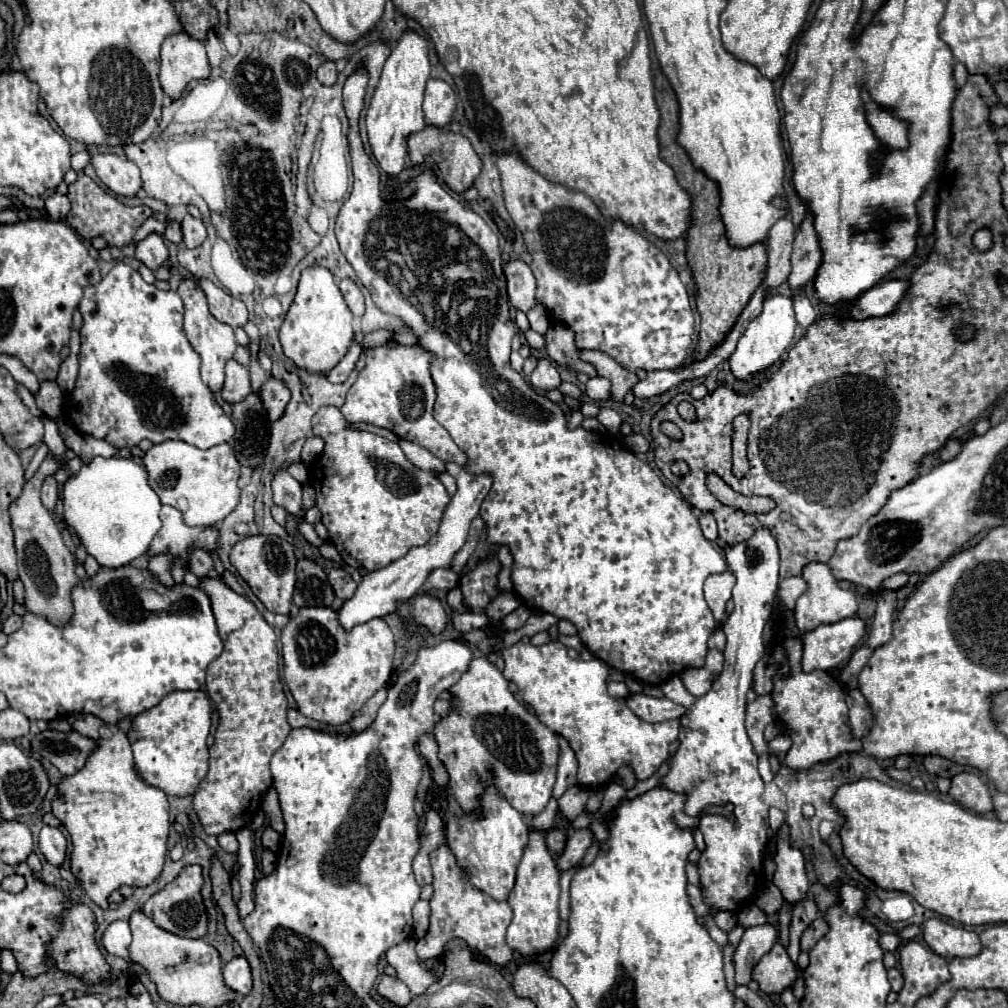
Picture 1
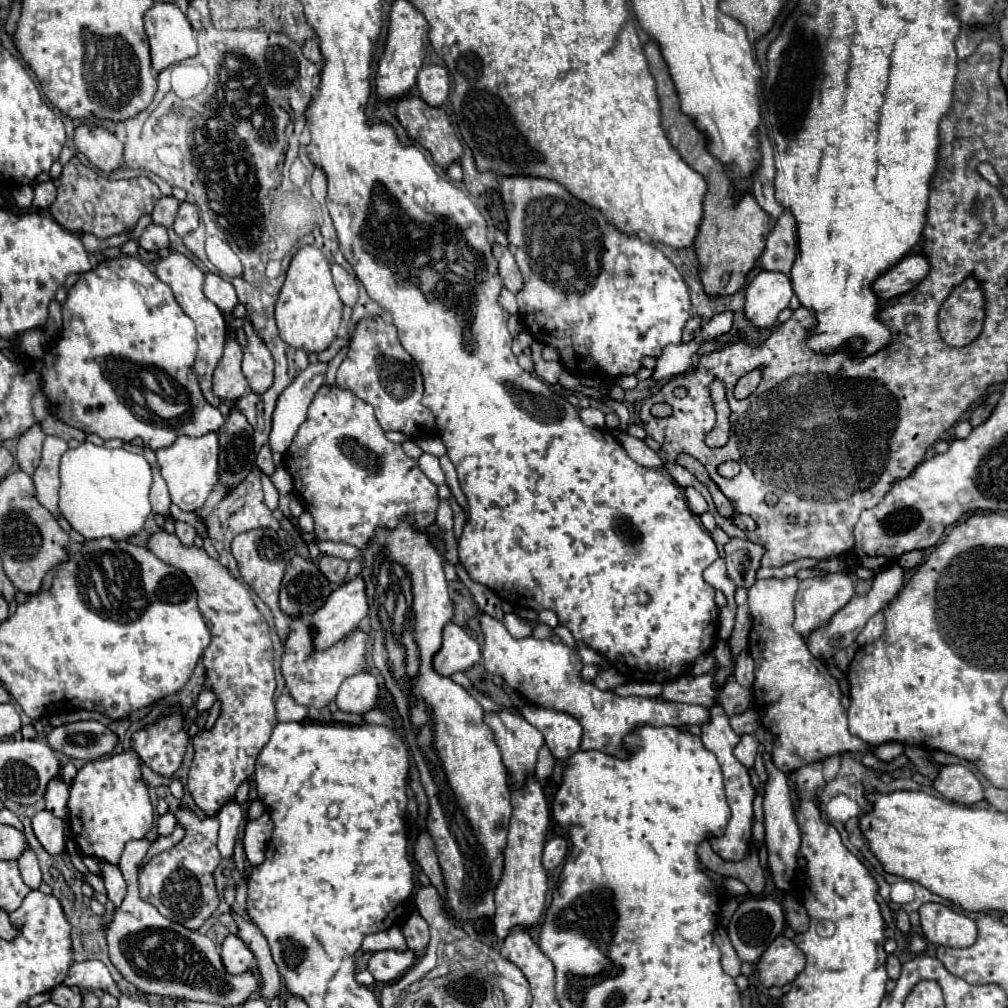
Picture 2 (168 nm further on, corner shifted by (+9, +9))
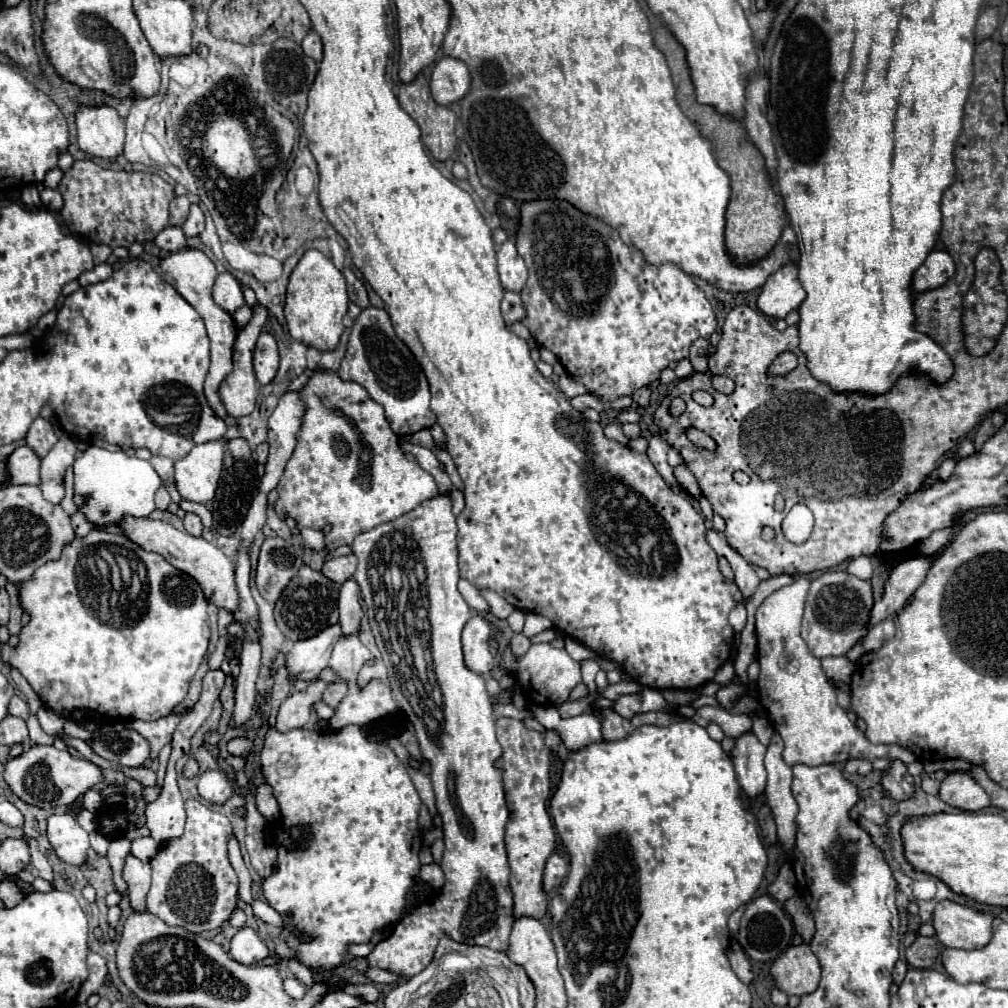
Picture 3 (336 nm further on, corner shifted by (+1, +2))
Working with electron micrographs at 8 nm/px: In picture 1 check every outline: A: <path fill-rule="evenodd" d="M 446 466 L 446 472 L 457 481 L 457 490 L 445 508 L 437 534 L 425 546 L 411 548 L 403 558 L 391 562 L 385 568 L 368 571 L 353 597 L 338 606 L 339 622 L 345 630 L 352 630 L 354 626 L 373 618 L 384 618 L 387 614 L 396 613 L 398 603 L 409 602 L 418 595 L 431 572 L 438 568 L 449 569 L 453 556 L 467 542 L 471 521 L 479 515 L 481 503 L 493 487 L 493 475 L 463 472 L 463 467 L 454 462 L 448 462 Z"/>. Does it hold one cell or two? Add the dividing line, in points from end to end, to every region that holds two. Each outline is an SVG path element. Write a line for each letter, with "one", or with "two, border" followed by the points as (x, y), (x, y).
A: one

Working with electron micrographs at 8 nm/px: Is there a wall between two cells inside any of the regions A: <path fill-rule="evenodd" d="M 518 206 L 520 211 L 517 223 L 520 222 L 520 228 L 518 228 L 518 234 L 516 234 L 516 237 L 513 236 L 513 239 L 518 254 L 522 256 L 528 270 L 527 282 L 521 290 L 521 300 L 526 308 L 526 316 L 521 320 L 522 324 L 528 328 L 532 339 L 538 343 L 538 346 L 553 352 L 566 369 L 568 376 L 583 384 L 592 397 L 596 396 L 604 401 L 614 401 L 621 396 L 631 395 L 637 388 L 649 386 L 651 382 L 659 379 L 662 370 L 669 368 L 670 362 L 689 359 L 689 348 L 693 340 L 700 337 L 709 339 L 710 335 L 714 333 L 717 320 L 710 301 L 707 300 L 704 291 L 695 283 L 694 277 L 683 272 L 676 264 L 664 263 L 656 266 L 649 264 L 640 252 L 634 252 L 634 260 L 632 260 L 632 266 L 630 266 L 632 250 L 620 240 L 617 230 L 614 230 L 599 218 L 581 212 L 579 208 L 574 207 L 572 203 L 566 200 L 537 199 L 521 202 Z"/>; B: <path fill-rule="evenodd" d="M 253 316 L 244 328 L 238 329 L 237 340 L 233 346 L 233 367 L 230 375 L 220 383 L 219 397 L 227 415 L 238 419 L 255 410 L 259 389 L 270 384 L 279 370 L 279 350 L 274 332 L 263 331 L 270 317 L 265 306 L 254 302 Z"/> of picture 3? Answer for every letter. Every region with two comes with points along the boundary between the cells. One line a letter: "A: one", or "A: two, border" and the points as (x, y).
A: one
B: two, border (262, 330), (256, 339), (252, 354), (252, 369), (256, 382), (260, 387)

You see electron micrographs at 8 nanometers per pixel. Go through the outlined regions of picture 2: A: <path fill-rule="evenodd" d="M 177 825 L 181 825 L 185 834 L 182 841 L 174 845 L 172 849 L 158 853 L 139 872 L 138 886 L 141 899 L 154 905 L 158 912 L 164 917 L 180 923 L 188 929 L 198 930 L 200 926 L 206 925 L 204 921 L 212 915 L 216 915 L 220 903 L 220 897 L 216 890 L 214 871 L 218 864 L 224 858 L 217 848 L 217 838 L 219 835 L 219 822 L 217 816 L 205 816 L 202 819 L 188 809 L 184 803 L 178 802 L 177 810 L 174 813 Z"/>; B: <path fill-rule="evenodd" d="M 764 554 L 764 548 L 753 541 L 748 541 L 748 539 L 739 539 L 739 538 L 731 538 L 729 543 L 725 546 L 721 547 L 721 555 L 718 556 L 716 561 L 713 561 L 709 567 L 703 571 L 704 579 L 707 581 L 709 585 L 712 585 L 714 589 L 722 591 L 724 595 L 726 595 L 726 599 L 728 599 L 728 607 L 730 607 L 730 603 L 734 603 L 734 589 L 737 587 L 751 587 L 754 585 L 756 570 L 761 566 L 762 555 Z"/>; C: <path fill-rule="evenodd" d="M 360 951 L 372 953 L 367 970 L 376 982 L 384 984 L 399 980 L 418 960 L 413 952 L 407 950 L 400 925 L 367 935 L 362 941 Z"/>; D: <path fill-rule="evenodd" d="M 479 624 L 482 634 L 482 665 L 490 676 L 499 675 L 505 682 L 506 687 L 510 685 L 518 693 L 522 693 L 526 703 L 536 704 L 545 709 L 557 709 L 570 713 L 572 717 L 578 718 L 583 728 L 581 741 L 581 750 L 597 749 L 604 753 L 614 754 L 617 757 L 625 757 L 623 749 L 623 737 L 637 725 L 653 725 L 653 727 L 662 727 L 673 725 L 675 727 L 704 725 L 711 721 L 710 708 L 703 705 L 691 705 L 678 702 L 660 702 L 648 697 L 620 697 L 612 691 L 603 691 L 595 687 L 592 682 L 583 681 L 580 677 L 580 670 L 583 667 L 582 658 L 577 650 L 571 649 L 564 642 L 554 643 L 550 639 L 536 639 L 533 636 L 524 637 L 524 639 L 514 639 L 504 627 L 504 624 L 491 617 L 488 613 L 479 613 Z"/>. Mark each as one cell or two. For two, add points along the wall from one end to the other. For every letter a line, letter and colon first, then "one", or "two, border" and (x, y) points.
A: one
B: two, border (721, 554), (725, 561), (726, 572), (737, 586)
C: two, border (406, 950), (393, 950), (390, 948), (372, 953)
D: one

